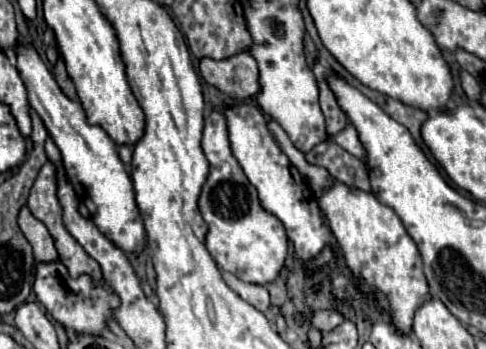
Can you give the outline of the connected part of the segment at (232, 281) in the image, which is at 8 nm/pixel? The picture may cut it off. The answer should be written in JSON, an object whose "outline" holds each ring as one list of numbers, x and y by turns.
{"outline":[[222,272,222,278,226,280,226,284,228,284,238,296,242,296,242,300,246,300,248,304,252,304,252,306,258,308,260,312,266,312,266,310,270,308,270,296,268,296,268,290,266,290,264,286,242,282,242,280,238,280,234,274,230,274,230,272]]}

